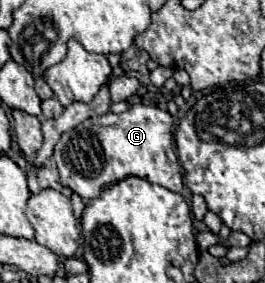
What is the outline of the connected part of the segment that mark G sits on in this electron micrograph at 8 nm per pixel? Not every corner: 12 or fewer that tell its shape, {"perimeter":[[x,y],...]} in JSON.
{"perimeter":[[143,102],[61,136],[61,184],[87,202],[127,176],[183,188],[169,112]]}

